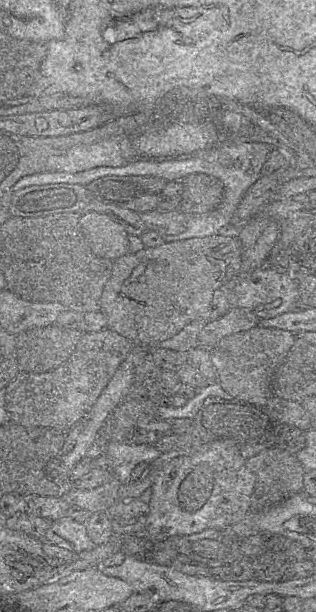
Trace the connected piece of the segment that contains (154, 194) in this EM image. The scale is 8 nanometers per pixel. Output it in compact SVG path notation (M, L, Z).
M105 176L85 187L95 199L138 214L156 209L166 181L153 176Z

